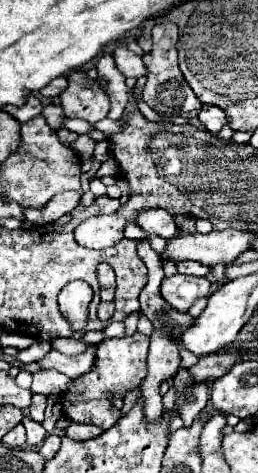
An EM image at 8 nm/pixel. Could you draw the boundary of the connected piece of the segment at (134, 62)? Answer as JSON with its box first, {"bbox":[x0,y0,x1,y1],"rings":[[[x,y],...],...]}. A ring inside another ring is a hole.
{"bbox":[114,47,146,77],"rings":[[[116,47],[114,49],[114,61],[116,61],[116,67],[120,69],[120,73],[126,75],[126,77],[146,75],[146,67],[144,67],[142,57],[128,51],[126,47]]]}

